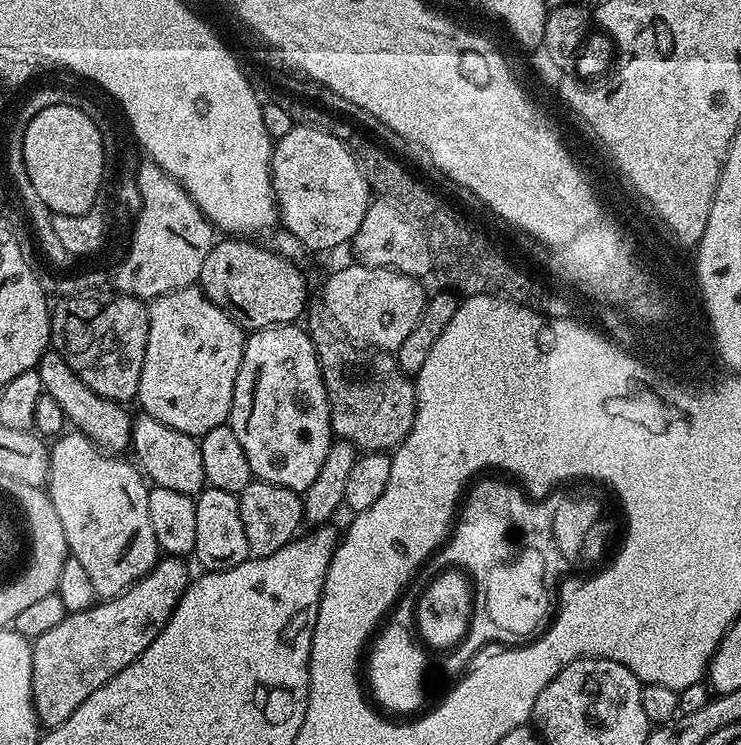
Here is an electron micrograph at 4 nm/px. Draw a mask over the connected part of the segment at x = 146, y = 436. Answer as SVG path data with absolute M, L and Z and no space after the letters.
M140 414L133 419L130 452L141 473L157 488L178 490L178 494L195 498L206 487L199 439L182 434L182 430L173 430L166 422L158 422L158 418Z

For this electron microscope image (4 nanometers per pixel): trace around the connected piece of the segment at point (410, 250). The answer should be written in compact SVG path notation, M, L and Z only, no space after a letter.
M376 198L366 210L366 218L362 218L362 226L358 226L358 234L350 241L351 259L362 266L371 268L390 268L393 272L401 272L404 276L424 278L433 271L431 246L428 237L413 224L412 219L404 211L387 198Z

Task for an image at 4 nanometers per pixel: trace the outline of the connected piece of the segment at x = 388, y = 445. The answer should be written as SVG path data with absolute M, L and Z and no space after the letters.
M327 323L325 324L318 325L314 330L311 329L310 335L318 354L318 362L326 386L326 398L330 402L330 422L332 423L333 437L350 442L364 454L391 453L408 437L414 426L416 385L413 377L401 370L391 351L369 350L367 347L337 334Z

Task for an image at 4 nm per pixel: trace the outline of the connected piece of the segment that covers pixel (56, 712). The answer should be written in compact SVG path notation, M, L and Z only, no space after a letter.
M164 556L122 594L100 600L86 610L67 613L54 630L46 630L46 634L31 641L32 705L37 721L45 729L66 722L98 686L126 670L158 638L190 583L184 564L187 563L179 556Z

